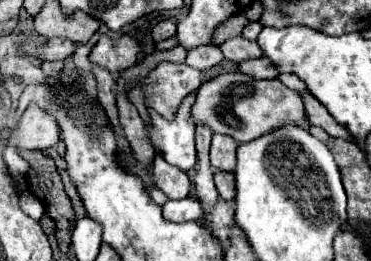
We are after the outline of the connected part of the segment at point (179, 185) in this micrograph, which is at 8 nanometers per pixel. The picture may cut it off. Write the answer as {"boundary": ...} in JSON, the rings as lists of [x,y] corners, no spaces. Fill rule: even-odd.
{"boundary":[[[157,150],[153,161],[153,181],[169,199],[183,199],[191,193],[189,175],[179,167],[169,165]]]}

